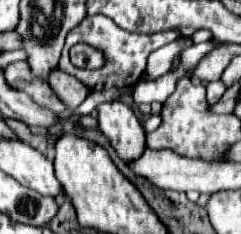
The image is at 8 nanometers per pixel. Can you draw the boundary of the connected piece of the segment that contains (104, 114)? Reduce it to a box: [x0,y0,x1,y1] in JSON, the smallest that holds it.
[98,101,146,165]

